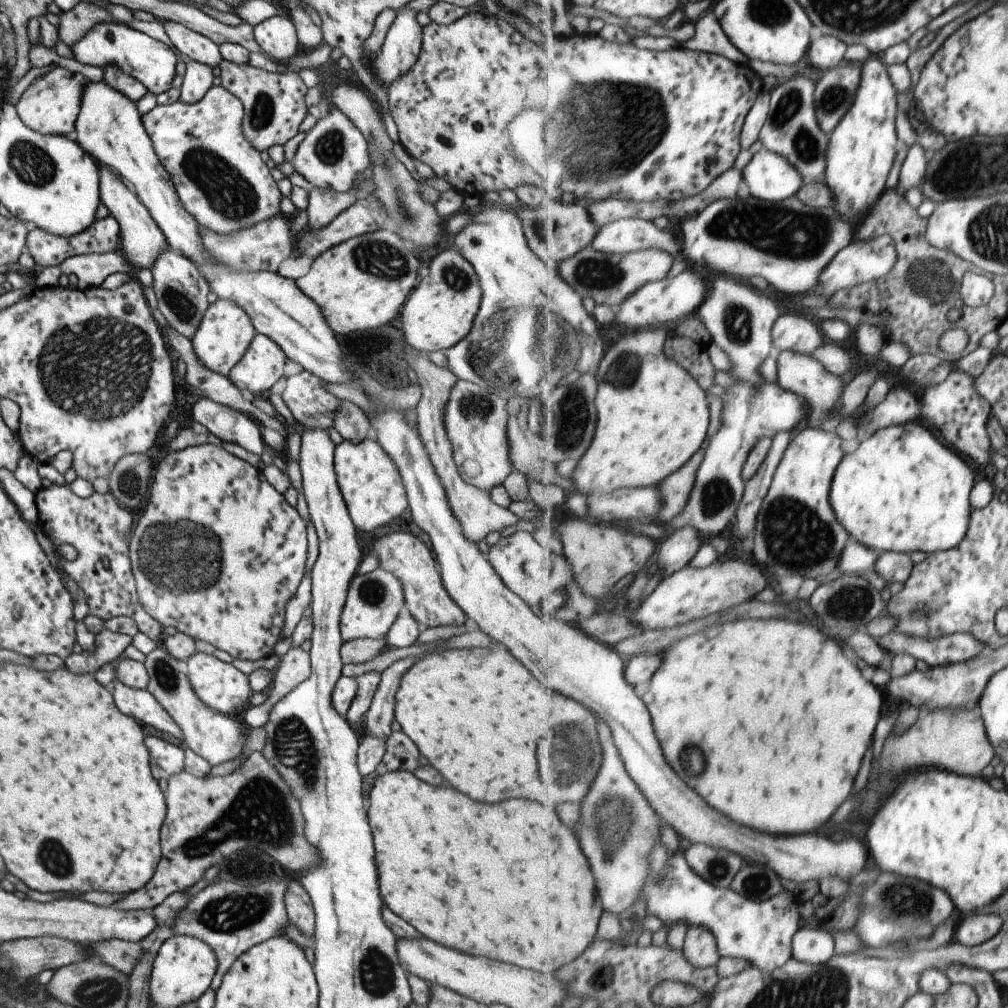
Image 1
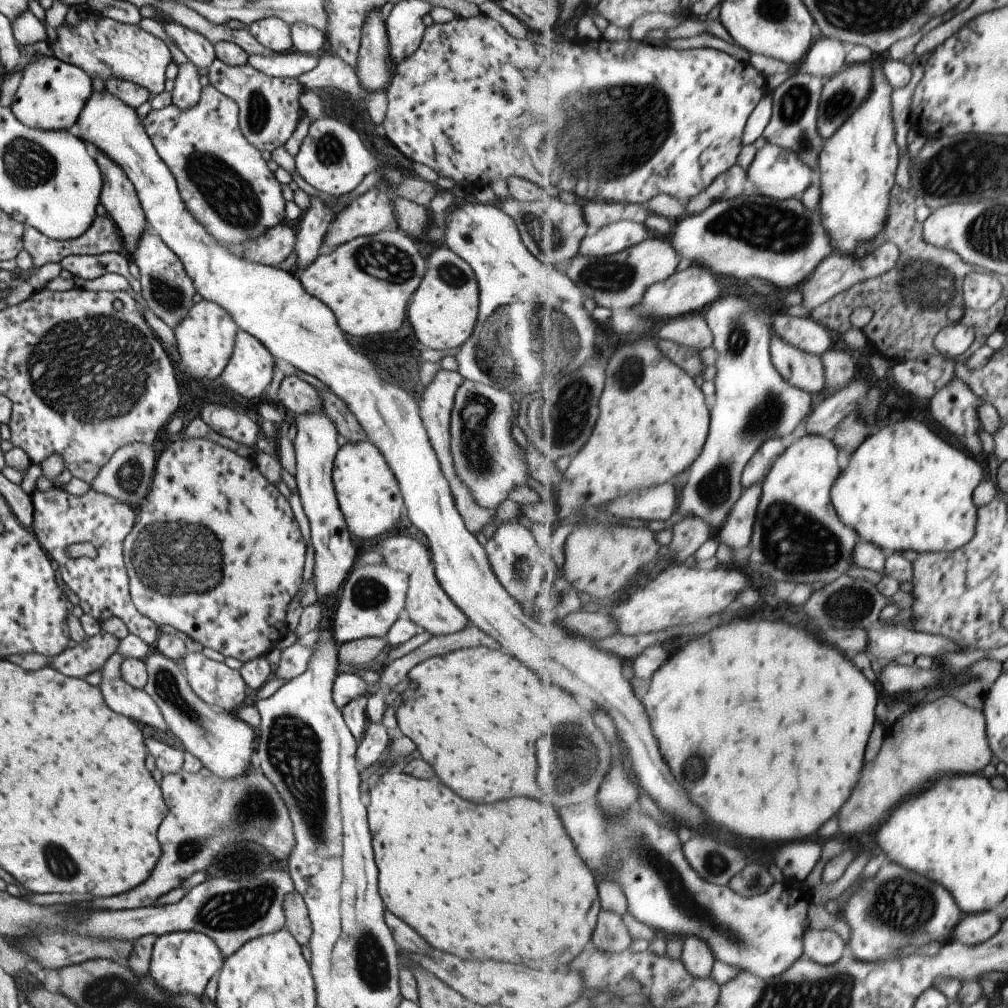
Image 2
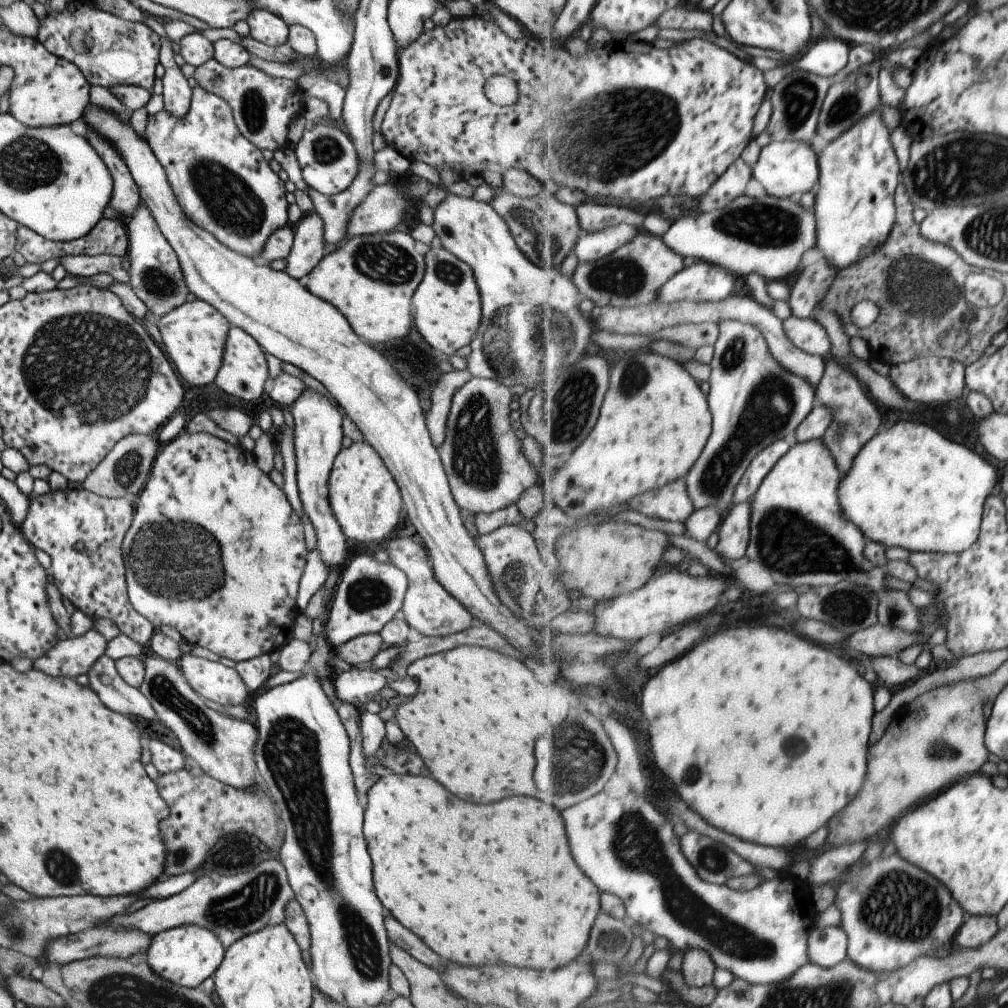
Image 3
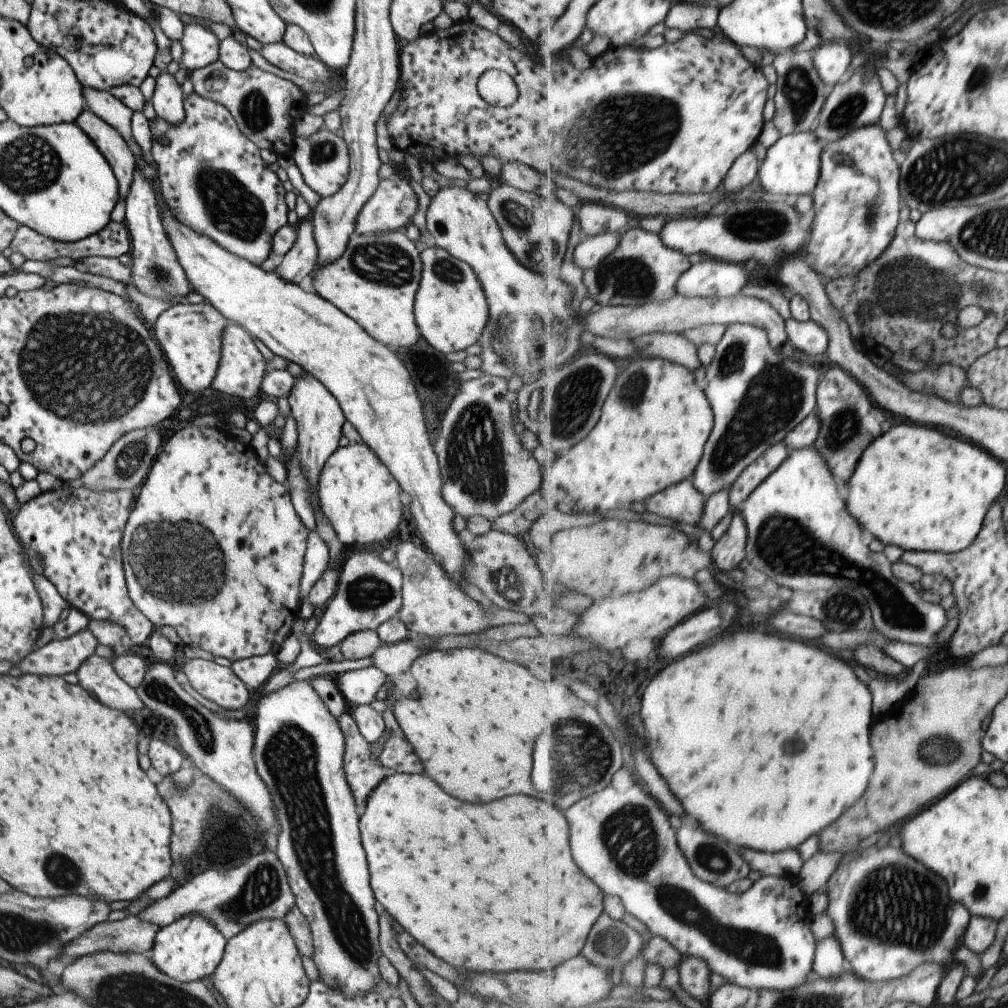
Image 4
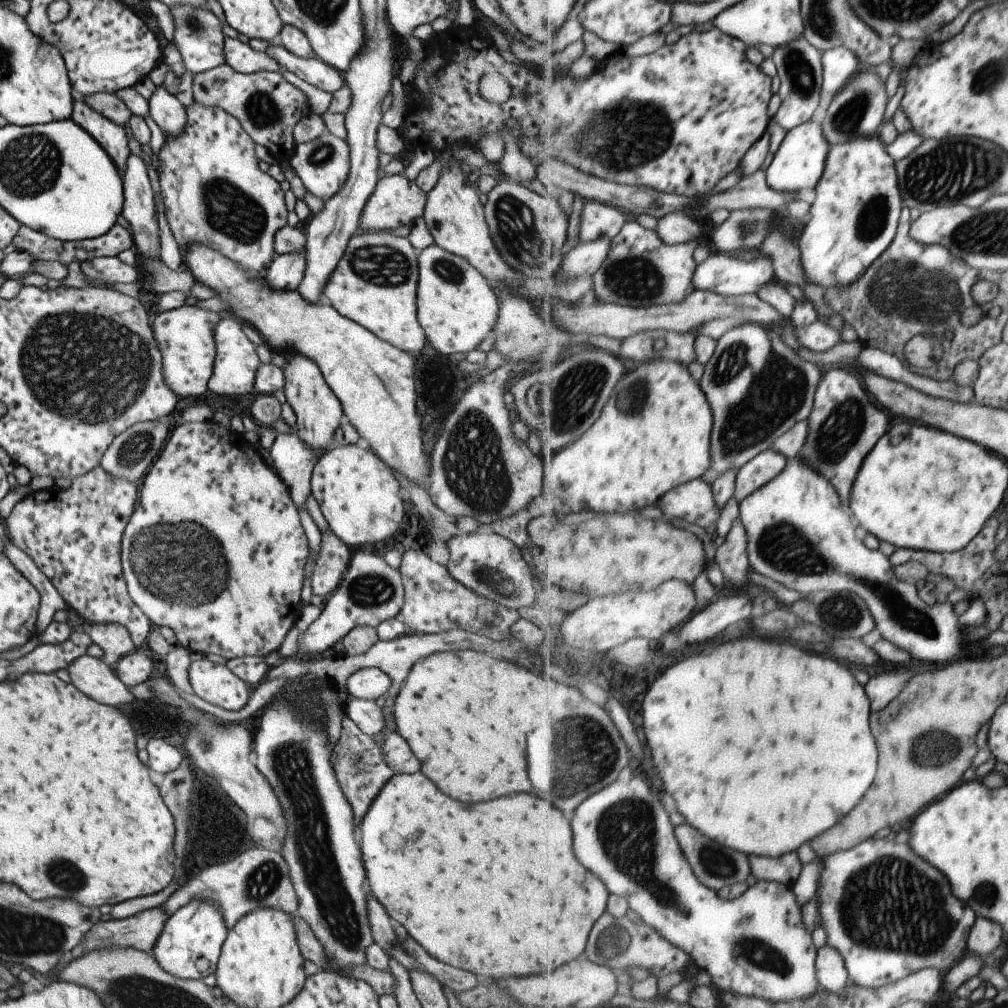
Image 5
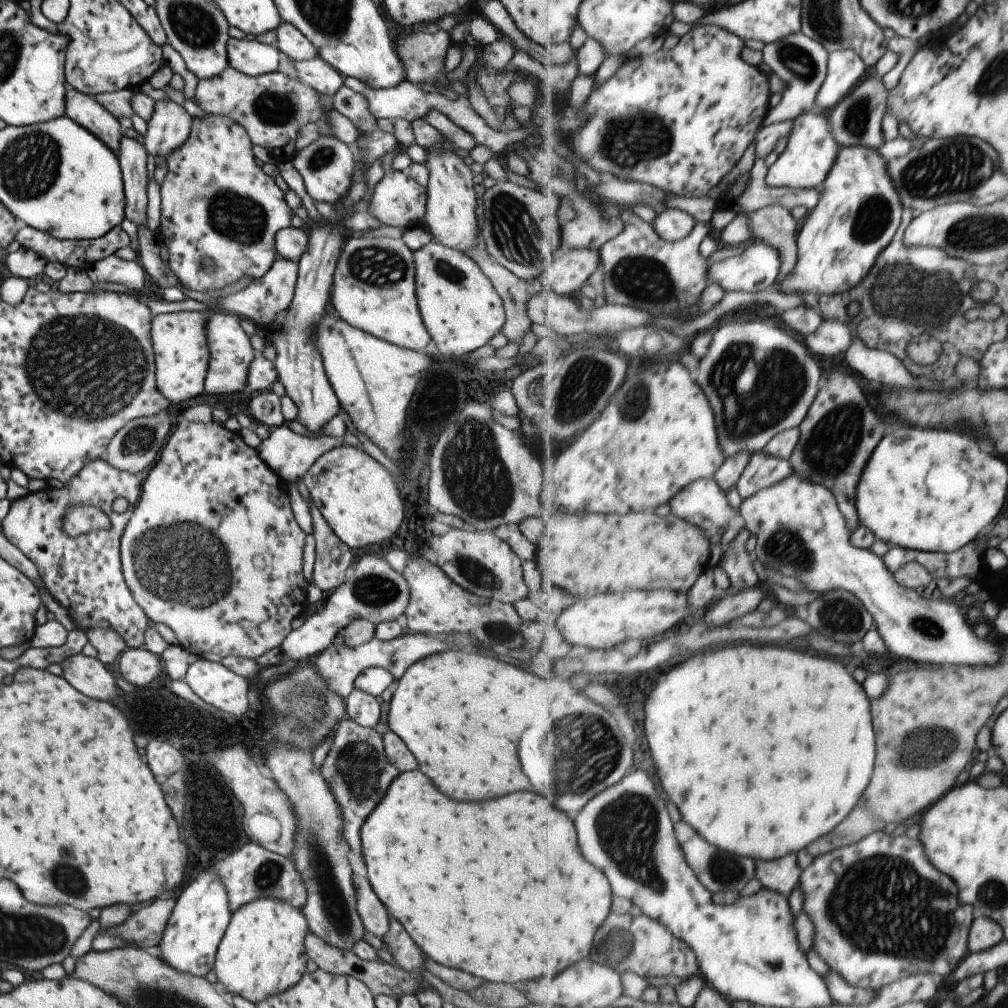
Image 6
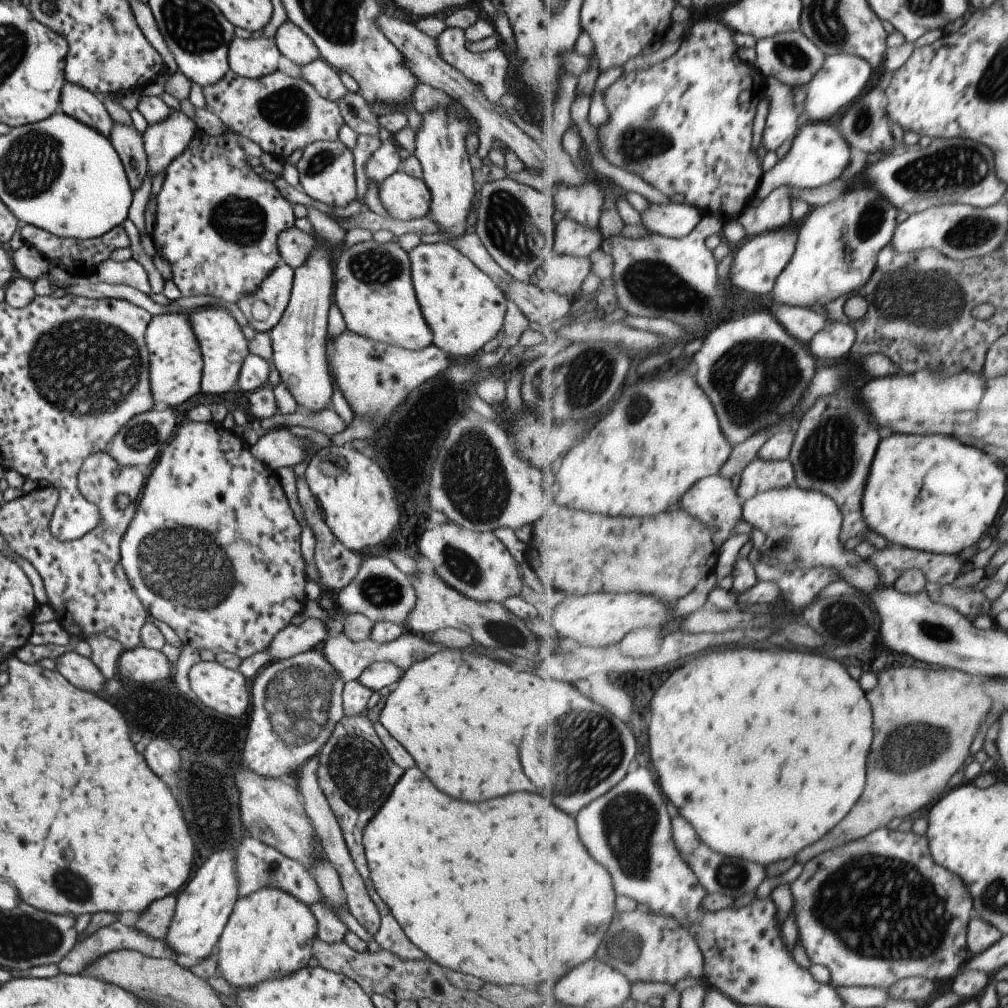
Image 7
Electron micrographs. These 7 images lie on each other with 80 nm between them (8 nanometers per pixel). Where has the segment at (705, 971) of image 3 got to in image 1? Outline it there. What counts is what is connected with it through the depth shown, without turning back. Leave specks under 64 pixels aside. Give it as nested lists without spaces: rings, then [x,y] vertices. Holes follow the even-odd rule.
[[[703,925],[689,926],[683,950],[690,962],[698,967],[715,966],[722,956],[714,932]]]

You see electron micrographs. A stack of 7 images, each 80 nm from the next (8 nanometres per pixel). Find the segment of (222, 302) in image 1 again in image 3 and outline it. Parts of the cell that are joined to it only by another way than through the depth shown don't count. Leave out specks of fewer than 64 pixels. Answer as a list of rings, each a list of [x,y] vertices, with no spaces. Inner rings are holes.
[[[196,299],[173,308],[169,314],[156,319],[156,324],[165,353],[179,376],[191,386],[203,387],[214,382],[230,328],[227,320],[213,306]]]

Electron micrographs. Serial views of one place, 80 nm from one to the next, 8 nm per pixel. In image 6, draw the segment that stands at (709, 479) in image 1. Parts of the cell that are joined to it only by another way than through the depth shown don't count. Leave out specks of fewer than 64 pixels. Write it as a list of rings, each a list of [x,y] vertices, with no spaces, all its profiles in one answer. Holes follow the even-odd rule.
[[[755,316],[751,320],[743,320],[741,317],[735,322],[731,322],[729,325],[719,327],[714,331],[712,348],[709,349],[709,354],[703,360],[699,361],[699,386],[703,386],[705,394],[710,399],[711,406],[714,407],[715,418],[718,424],[718,437],[721,440],[722,449],[725,451],[726,458],[738,455],[739,453],[748,452],[752,455],[756,452],[763,451],[764,448],[781,432],[800,427],[805,417],[808,415],[811,405],[814,404],[815,397],[818,396],[819,382],[823,378],[823,372],[821,372],[820,363],[818,358],[808,350],[806,344],[801,344],[799,340],[795,340],[791,334],[787,334],[781,327],[773,326],[773,324],[765,324],[765,322],[759,322]]]

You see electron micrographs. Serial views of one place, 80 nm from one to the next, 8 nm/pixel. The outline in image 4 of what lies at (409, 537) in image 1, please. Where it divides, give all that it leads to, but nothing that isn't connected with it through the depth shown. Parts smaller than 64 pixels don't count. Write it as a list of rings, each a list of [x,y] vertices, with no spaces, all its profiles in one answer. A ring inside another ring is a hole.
[[[399,542],[395,548],[395,567],[402,575],[402,602],[398,611],[399,619],[407,630],[417,636],[436,638],[453,635],[474,635],[513,624],[527,624],[529,617],[521,612],[490,606],[483,608],[478,602],[468,598],[461,586],[457,586],[451,577],[441,570],[441,566],[432,560],[425,548],[417,548],[411,542]]]

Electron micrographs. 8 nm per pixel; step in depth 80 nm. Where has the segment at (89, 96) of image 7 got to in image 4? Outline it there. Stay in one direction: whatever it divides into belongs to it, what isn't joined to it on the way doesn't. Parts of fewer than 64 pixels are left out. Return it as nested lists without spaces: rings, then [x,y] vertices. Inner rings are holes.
[[[86,107],[79,112],[74,124],[95,144],[95,148],[111,166],[119,188],[119,199],[123,201],[131,186],[135,158],[125,140],[119,132],[92,114]]]

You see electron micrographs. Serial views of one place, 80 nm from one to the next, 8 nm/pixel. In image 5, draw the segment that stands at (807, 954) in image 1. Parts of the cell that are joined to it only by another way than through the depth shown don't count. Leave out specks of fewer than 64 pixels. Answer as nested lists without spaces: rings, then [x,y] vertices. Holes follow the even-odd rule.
[[[824,945],[818,950],[818,979],[821,988],[841,994],[849,984],[848,970],[843,955],[835,948]]]

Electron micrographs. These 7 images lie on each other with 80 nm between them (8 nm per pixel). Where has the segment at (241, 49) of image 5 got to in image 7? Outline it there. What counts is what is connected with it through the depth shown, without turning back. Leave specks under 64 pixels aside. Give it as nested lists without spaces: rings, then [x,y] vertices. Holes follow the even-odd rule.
[[[233,37],[226,50],[228,68],[245,78],[259,78],[277,71],[277,50],[273,39]]]

